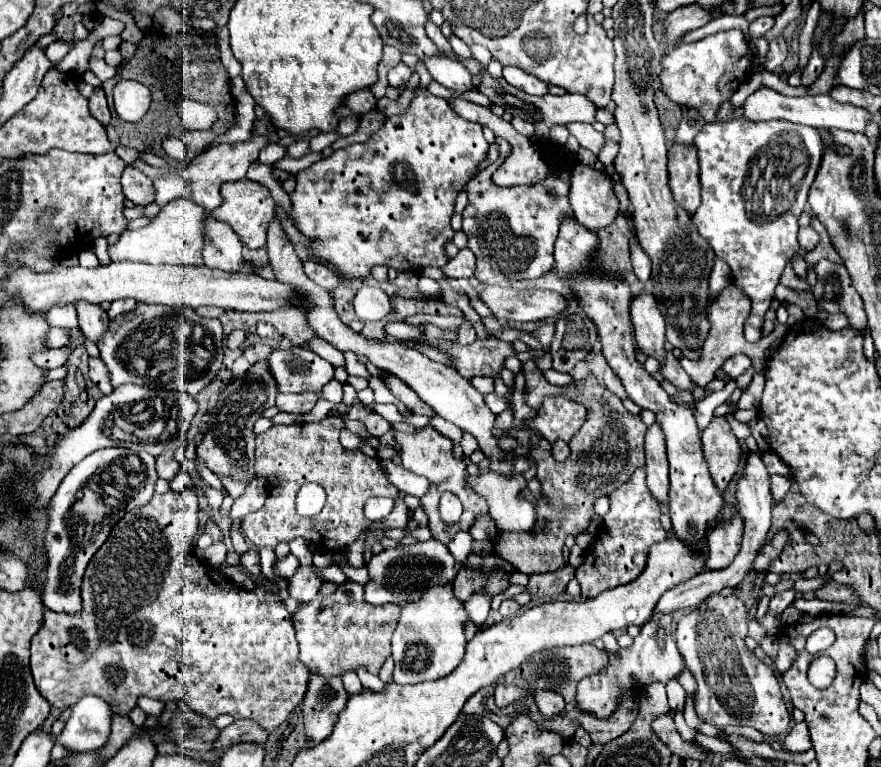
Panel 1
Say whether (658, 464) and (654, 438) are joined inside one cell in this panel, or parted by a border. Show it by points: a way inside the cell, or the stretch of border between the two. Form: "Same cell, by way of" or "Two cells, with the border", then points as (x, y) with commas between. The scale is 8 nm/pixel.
Same cell, by way of (657, 451)

